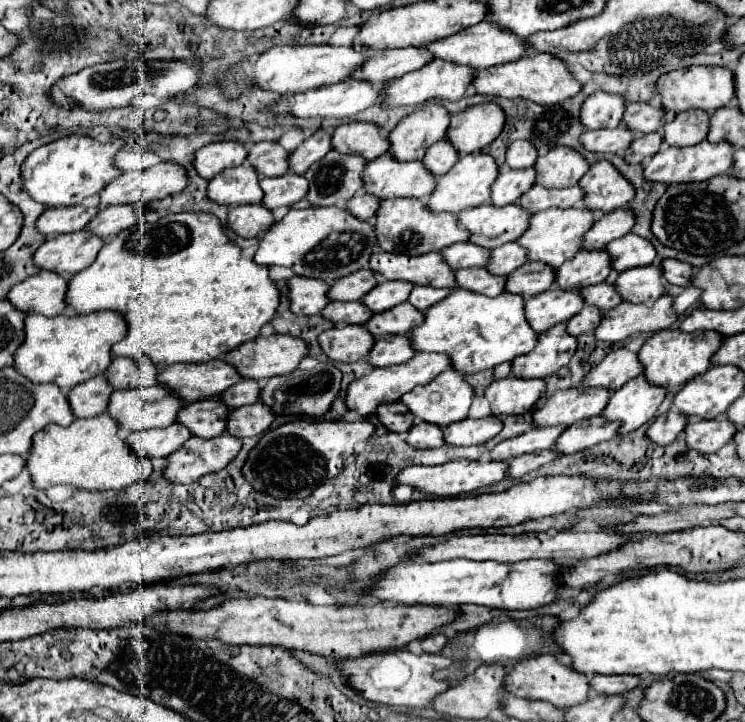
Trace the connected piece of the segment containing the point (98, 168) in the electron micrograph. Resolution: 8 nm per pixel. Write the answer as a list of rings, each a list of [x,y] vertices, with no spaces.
[[[70,134],[58,138],[32,152],[22,164],[22,178],[26,192],[40,204],[48,206],[76,206],[84,198],[98,196],[108,182],[116,180],[122,170],[116,168],[114,156],[126,146],[120,136],[110,136],[108,142],[98,142],[92,136]]]

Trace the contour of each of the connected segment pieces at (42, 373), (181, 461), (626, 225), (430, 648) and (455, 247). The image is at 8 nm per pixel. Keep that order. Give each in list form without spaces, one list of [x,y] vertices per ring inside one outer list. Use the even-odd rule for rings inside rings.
[[[32,314],[24,320],[24,326],[26,338],[24,344],[14,352],[14,366],[32,382],[54,382],[64,392],[88,378],[104,374],[112,362],[112,354],[108,354],[108,350],[116,342],[120,342],[120,338],[124,338],[124,318],[120,318],[120,314],[80,314],[80,318],[72,318],[66,314],[54,318]]]
[[[220,434],[210,440],[192,436],[180,450],[170,454],[170,464],[166,466],[164,476],[170,482],[190,484],[204,474],[222,470],[236,458],[240,448],[242,440],[236,440],[230,434]]]
[[[618,208],[614,212],[608,212],[600,220],[596,220],[592,230],[588,230],[588,234],[584,236],[584,248],[588,250],[604,248],[608,246],[608,242],[632,232],[632,226],[634,226],[632,210]]]
[[[428,634],[426,638],[420,640],[420,644],[422,644],[422,650],[424,650],[424,652],[438,654],[438,652],[444,648],[444,644],[446,644],[446,636],[440,636],[440,634]]]
[[[460,242],[444,248],[444,258],[452,268],[472,268],[472,266],[486,266],[490,250],[484,246],[472,246],[472,242]]]

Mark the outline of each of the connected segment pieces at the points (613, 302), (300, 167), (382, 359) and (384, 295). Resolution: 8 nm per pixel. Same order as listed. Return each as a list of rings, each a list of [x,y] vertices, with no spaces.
[[[596,284],[596,286],[586,286],[584,290],[580,290],[584,294],[586,304],[592,304],[600,310],[612,310],[618,304],[622,304],[622,298],[616,290],[616,286],[612,284]]]
[[[320,128],[314,136],[304,140],[292,154],[290,154],[290,170],[296,174],[304,174],[314,162],[324,158],[324,154],[332,150],[332,132]]]
[[[380,336],[368,354],[368,362],[374,368],[404,364],[416,350],[408,346],[408,336]]]
[[[386,280],[380,286],[372,288],[366,296],[364,296],[364,304],[374,310],[374,312],[384,312],[394,308],[396,304],[408,300],[408,294],[412,292],[414,286],[408,286],[408,282],[392,282]]]

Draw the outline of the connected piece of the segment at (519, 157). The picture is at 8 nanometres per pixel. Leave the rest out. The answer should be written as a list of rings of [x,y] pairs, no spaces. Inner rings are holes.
[[[528,140],[512,142],[508,152],[506,152],[506,162],[508,162],[510,168],[528,168],[528,166],[534,166],[536,158],[538,158],[538,150]]]

